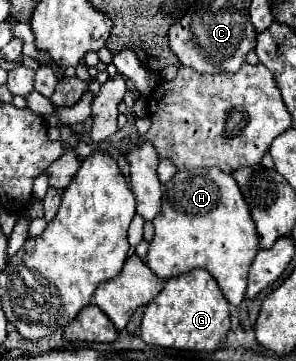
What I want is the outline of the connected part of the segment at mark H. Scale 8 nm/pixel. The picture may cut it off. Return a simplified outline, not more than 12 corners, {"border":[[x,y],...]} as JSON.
{"border":[[219,167],[163,185],[147,265],[207,269],[231,305],[259,251],[249,207]]}

